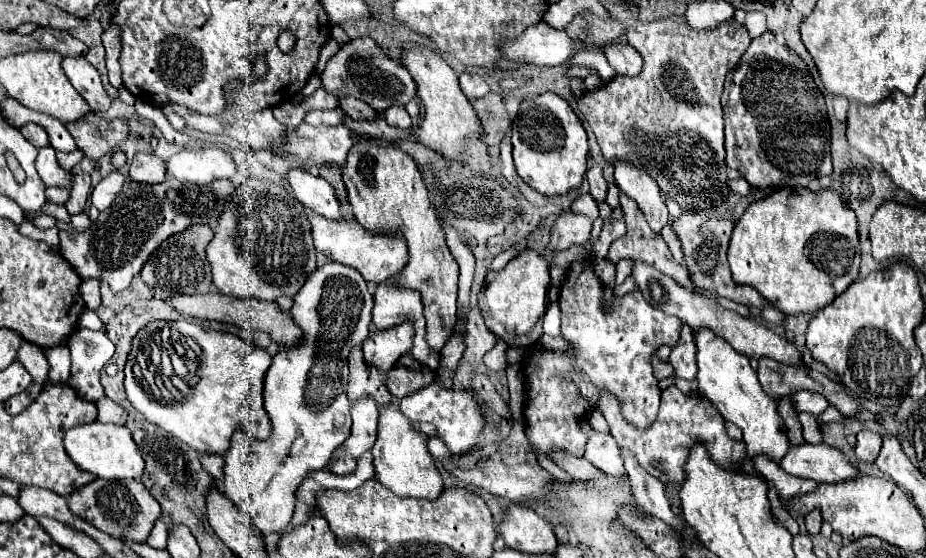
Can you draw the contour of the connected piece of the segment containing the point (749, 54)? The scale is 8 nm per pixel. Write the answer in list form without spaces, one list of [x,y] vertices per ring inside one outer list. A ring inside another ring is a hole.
[[[770,31],[752,39],[750,47],[744,51],[740,63],[732,71],[728,85],[728,101],[724,101],[724,125],[726,165],[738,171],[740,177],[744,177],[756,189],[780,187],[784,179],[786,187],[808,187],[812,179],[832,173],[824,95],[816,87],[810,75],[810,67],[804,63],[804,59],[786,45],[778,43],[774,33]]]

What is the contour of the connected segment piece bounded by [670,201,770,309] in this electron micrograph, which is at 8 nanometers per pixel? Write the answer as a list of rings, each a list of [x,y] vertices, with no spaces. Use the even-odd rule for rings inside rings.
[[[726,201],[712,209],[680,209],[680,217],[670,221],[670,225],[682,243],[686,269],[690,273],[692,283],[698,289],[724,297],[724,299],[730,299],[730,301],[736,301],[736,303],[742,303],[742,305],[754,305],[760,309],[770,305],[754,287],[738,285],[738,283],[734,283],[734,279],[730,275],[726,251],[728,251],[732,229],[734,229],[734,217],[732,217],[730,205]]]

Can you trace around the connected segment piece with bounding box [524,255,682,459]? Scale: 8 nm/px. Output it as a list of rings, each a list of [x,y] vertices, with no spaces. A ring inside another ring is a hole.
[[[592,255],[570,263],[568,273],[566,273],[566,281],[560,289],[558,305],[560,305],[560,313],[562,313],[560,335],[562,335],[562,339],[568,341],[570,349],[568,351],[544,349],[538,355],[530,357],[528,367],[524,371],[526,437],[528,437],[528,443],[548,459],[552,459],[554,449],[562,449],[564,453],[574,455],[574,457],[584,455],[586,437],[582,431],[582,423],[598,407],[600,391],[608,391],[610,395],[614,395],[620,401],[620,411],[630,425],[634,425],[638,429],[648,429],[656,421],[658,405],[660,405],[660,387],[658,387],[656,377],[652,375],[650,357],[662,345],[674,347],[680,339],[680,327],[682,327],[682,321],[678,321],[672,315],[666,315],[658,307],[650,305],[638,289],[626,293],[624,297],[612,295],[610,305],[606,309],[604,285],[594,271]]]

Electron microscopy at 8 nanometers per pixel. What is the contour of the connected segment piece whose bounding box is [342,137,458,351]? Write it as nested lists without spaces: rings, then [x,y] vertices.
[[[358,137],[348,153],[346,165],[342,167],[342,177],[354,217],[366,229],[392,231],[406,237],[410,261],[396,277],[396,283],[422,293],[428,327],[426,339],[434,351],[440,351],[452,335],[452,327],[456,323],[458,263],[446,247],[444,231],[440,227],[436,209],[430,203],[428,189],[416,161],[394,145],[378,145],[370,137]]]

